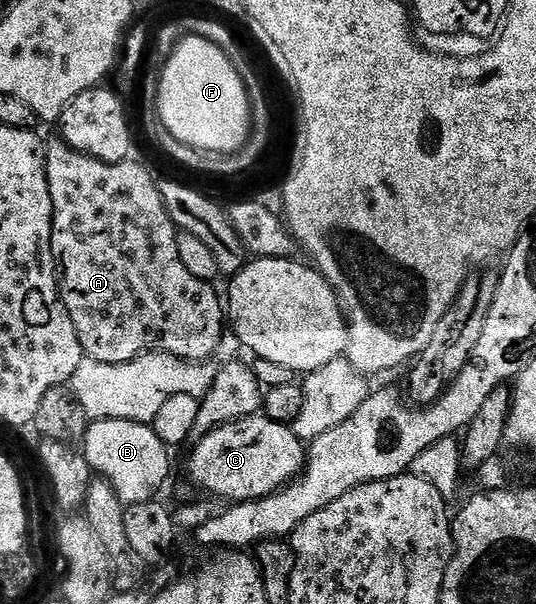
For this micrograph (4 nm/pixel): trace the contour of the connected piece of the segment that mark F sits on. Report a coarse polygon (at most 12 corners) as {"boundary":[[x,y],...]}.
{"boundary":[[212,41],[173,44],[157,118],[176,141],[230,155],[252,96]]}

